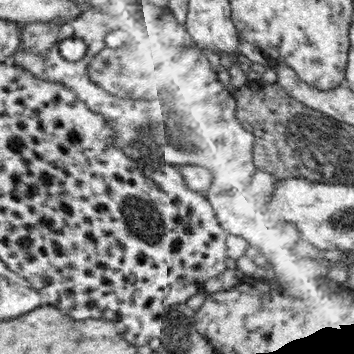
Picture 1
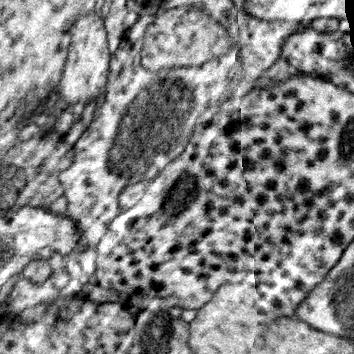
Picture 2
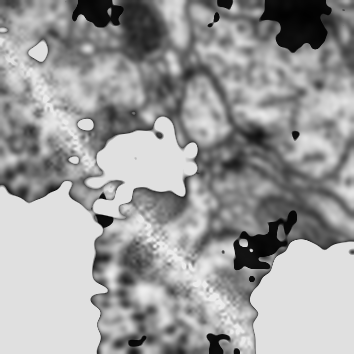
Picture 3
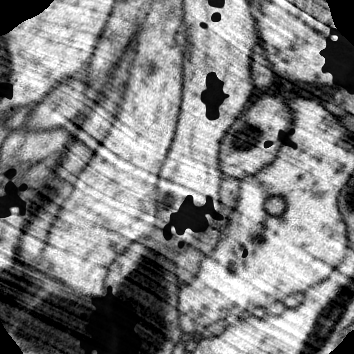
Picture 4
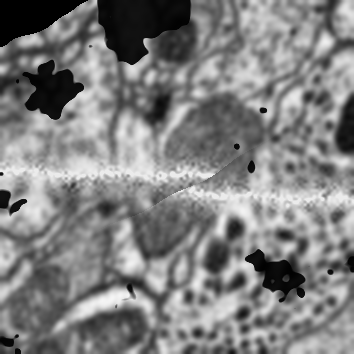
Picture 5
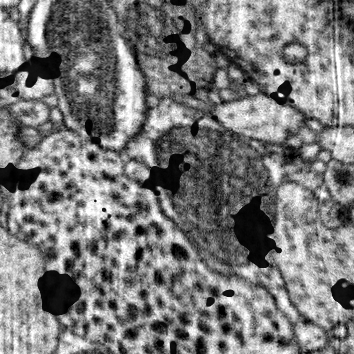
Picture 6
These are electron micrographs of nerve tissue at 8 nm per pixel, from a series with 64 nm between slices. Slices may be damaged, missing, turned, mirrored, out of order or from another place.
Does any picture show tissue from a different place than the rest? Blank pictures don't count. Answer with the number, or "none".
4

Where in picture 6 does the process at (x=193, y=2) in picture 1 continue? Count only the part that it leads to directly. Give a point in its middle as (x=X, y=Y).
(x=268, y=119)

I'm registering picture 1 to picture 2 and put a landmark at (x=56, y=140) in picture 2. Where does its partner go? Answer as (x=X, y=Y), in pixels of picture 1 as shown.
(x=248, y=94)

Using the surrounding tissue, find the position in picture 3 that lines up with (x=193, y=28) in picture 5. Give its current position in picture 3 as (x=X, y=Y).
(x=130, y=17)

